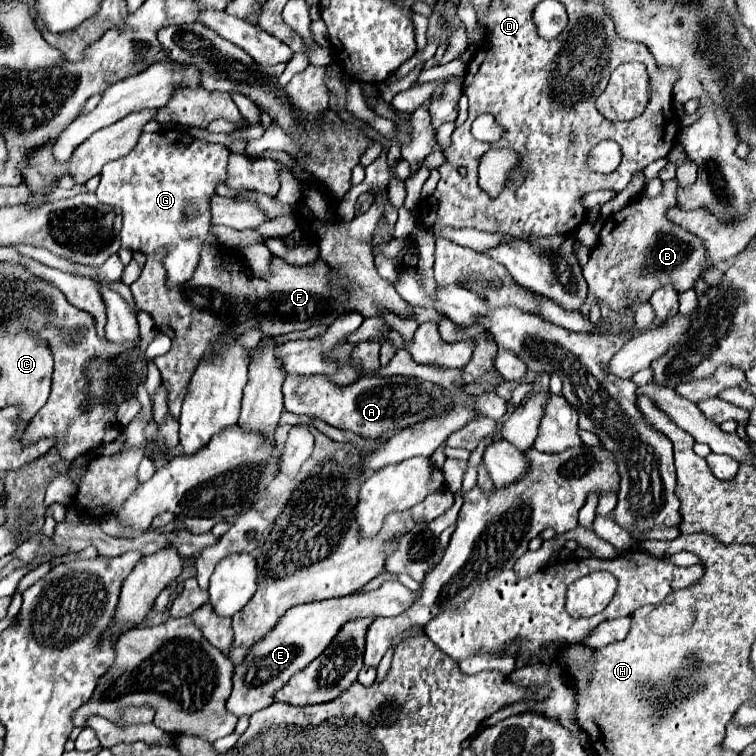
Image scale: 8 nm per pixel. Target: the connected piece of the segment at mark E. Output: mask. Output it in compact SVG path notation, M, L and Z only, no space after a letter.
M385 581L379 589L371 593L353 593L341 599L327 599L291 607L267 635L253 643L247 657L239 665L235 665L233 689L231 697L227 699L227 711L243 717L253 715L261 707L267 707L267 703L273 703L273 693L281 689L293 673L301 671L301 667L307 667L317 655L321 655L321 651L331 643L333 635L337 635L343 623L347 623L349 619L357 619L357 615L395 617L407 611L419 595L419 591L411 591L399 581Z

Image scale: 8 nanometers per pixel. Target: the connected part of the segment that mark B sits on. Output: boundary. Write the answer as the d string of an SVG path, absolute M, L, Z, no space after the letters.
M673 179L663 183L657 197L641 197L605 221L599 243L583 269L589 283L589 299L579 313L585 319L589 319L591 305L599 301L605 301L615 313L625 313L631 301L635 301L635 305L645 303L653 291L663 285L673 285L679 293L687 291L701 277L703 269L709 267L709 263L705 263L705 251L701 251L701 241L665 219L665 211L675 205L675 193L677 181Z

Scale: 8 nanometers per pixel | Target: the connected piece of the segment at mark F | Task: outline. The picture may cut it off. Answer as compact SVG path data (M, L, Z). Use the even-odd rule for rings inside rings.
M205 245L193 277L187 283L171 289L167 285L167 271L163 267L165 251L159 249L145 257L147 263L143 273L131 285L131 291L137 309L149 313L161 333L169 335L169 327L175 333L169 335L173 341L171 351L153 359L169 391L167 401L169 413L173 417L181 415L181 403L187 395L187 385L203 355L209 355L223 337L243 335L251 329L261 329L263 335L287 335L311 325L331 325L337 315L345 313L341 311L345 295L329 289L331 275L319 275L319 269L307 265L289 265L275 255L269 265L269 275L257 277L251 273L245 261L231 255L225 263L219 251Z

